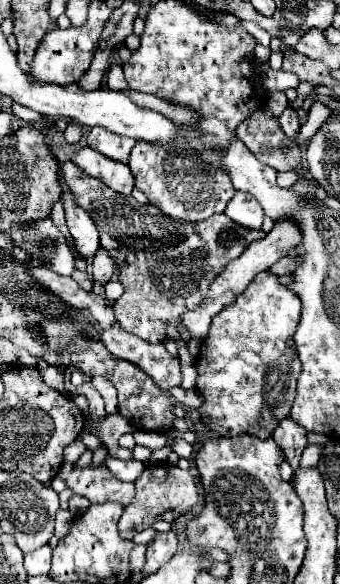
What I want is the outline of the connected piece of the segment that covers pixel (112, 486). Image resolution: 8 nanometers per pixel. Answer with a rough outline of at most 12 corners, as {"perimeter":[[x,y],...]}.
{"perimeter":[[105,465],[73,469],[65,483],[92,504],[129,505],[135,485]]}

